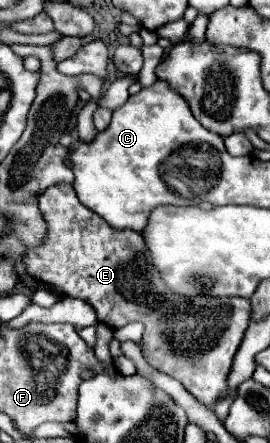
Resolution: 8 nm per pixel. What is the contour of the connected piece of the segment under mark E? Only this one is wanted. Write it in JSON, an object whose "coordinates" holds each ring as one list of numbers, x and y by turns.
{"coordinates":[[54,184,40,196,40,212,44,212,44,220,48,224,48,236,42,240,40,246,30,248,24,252,24,268,26,272,54,290,58,296,80,298,92,304,98,310,98,318,112,320,110,324,126,326,132,320,144,324,144,352,148,354,146,360,160,372,180,380,188,392,192,392,202,404,212,406,226,390,226,376,230,372,232,358,242,342,244,330,248,326,252,306,248,298,206,298,196,296,194,300,180,298,164,286,160,274,152,268,146,256,146,246,142,234,134,230,116,230,106,220,102,220,96,212,82,206,76,198,72,184]]}

